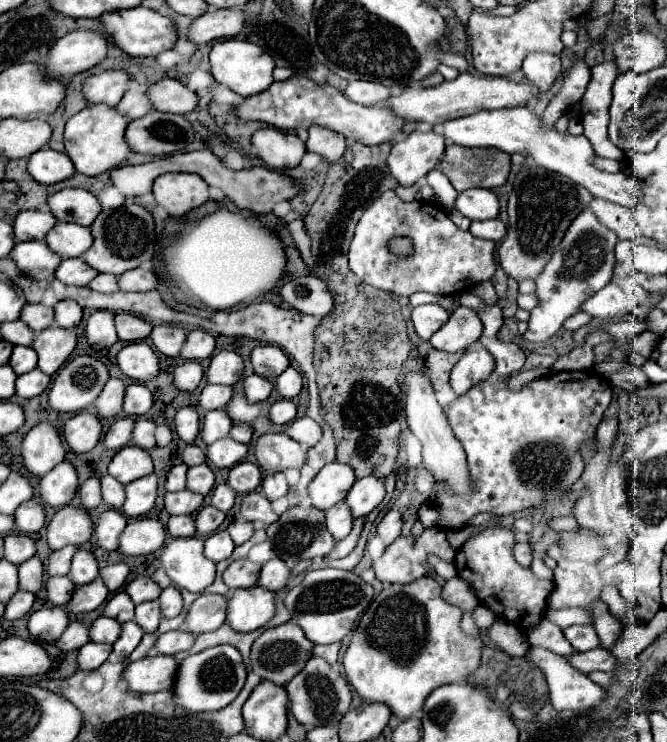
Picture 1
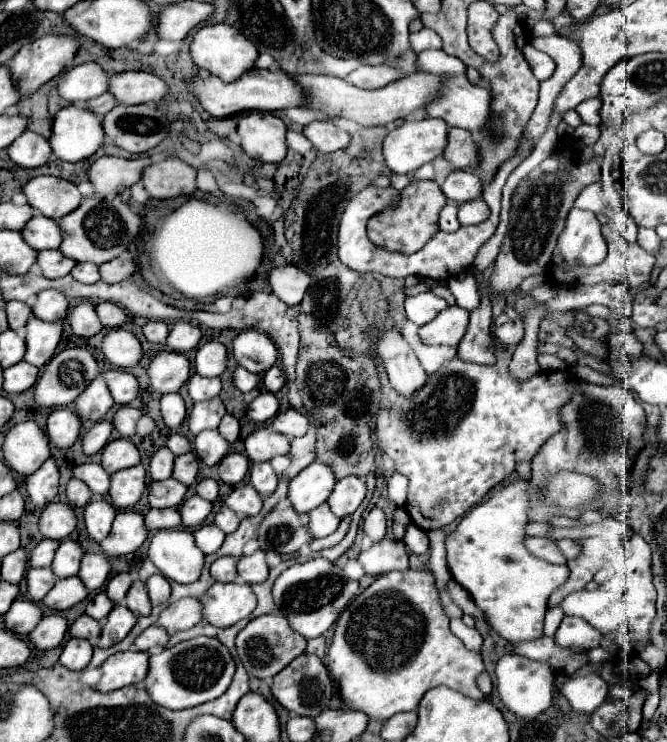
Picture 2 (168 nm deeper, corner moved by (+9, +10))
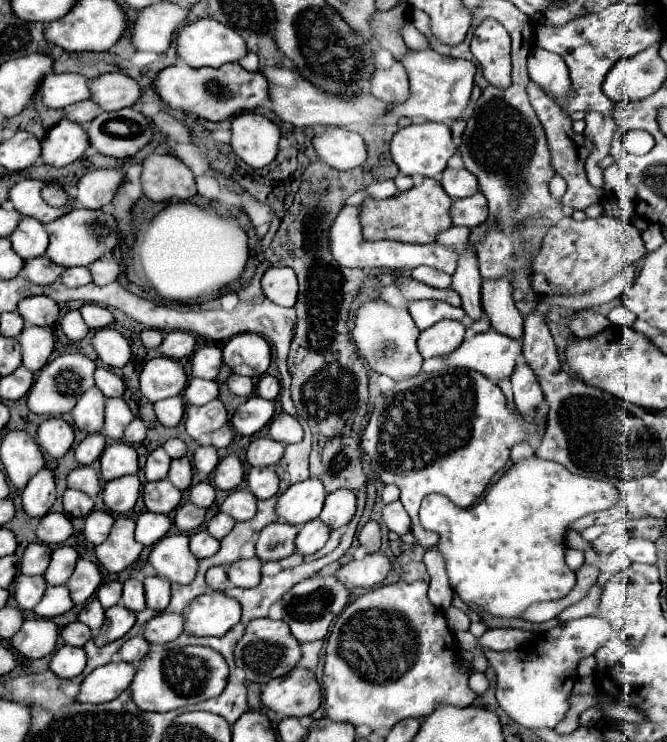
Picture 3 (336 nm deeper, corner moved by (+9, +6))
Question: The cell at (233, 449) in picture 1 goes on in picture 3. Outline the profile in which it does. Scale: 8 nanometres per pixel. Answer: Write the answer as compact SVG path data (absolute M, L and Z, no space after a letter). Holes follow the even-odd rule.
M201 445L197 451L195 451L195 457L193 457L193 467L201 473L211 473L215 469L215 465L219 463L219 453L213 445Z

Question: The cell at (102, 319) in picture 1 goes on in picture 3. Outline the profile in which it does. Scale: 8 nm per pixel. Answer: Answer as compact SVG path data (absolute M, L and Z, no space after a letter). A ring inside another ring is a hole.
M69 311L63 319L61 319L61 329L63 333L71 339L71 341L81 341L87 333L89 333L89 327L85 325L83 317L79 311Z

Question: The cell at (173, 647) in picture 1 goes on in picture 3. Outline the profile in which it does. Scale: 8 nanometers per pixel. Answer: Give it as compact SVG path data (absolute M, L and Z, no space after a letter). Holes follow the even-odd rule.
M137 635L137 637L127 639L123 643L123 647L119 649L117 657L123 659L123 661L129 661L129 663L139 663L149 651L151 651L151 643L145 641L143 635Z

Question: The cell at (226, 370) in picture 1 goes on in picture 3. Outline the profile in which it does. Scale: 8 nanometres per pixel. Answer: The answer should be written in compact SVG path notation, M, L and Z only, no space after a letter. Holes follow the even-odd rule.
M207 345L195 351L193 361L191 361L191 373L193 377L201 377L201 379L215 379L219 375L219 369L223 365L223 357L221 357L221 349L215 345Z

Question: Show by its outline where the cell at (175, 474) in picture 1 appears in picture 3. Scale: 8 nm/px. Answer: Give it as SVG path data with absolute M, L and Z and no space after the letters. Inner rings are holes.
M161 447L151 451L149 457L147 457L147 465L145 465L147 481L161 481L161 479L165 479L167 473L169 473L169 465L171 465L171 459L167 457L167 453Z

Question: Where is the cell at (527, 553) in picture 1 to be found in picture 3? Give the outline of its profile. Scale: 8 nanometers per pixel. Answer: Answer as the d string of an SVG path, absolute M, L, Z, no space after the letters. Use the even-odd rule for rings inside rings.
M567 549L565 551L565 563L567 563L569 569L577 571L579 565L583 565L583 553L577 551L577 549Z

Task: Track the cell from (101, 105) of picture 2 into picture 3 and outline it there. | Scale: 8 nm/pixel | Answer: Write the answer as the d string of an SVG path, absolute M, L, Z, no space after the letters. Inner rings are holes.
M91 99L79 101L79 103L75 103L75 105L69 105L69 107L65 107L63 111L65 111L65 117L67 117L67 119L77 121L77 123L81 123L81 125L93 121L93 119L101 113L99 105L97 105L95 101L91 101Z

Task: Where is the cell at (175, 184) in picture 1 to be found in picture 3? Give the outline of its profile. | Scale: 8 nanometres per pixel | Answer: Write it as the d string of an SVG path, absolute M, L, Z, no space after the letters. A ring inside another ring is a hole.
M151 153L143 161L141 183L151 201L187 201L197 193L191 169L173 155Z

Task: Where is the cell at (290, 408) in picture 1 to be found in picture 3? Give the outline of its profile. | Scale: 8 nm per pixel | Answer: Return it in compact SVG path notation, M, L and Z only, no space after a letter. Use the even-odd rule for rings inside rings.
M249 397L233 415L231 425L239 435L255 435L261 431L273 417L273 403L263 397Z

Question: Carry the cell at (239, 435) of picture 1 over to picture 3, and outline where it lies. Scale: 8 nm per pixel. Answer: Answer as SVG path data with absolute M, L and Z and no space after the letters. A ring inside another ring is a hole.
M223 425L221 429L217 429L217 431L213 431L211 433L211 445L213 447L217 447L217 449L223 449L223 447L229 447L231 445L231 441L233 441L233 429L229 427L229 425Z

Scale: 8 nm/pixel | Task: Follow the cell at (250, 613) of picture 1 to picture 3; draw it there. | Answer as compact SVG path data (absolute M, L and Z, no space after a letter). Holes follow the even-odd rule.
M207 591L199 595L189 605L189 615L185 617L185 631L199 637L213 635L219 637L227 633L241 619L241 605L233 597L221 591Z

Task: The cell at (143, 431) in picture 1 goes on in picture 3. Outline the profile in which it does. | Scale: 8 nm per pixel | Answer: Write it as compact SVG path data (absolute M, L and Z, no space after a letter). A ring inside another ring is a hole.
M107 399L105 403L105 435L107 437L121 441L123 431L133 419L135 415L131 413L131 409L127 407L123 399Z

